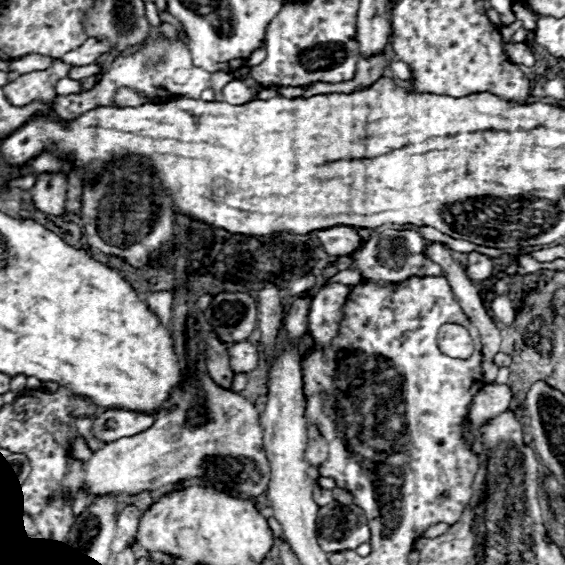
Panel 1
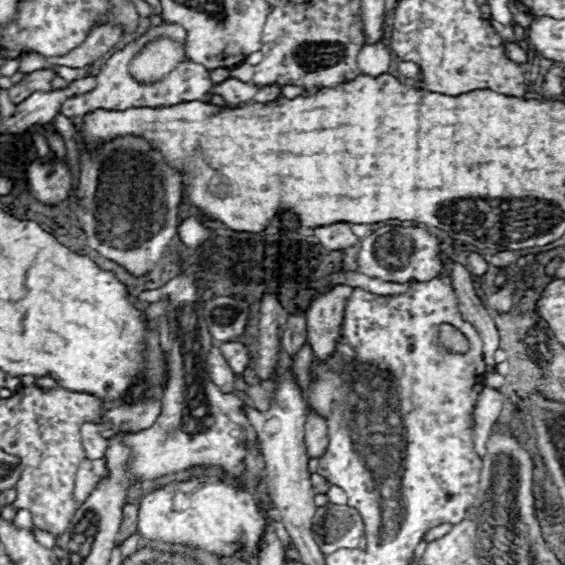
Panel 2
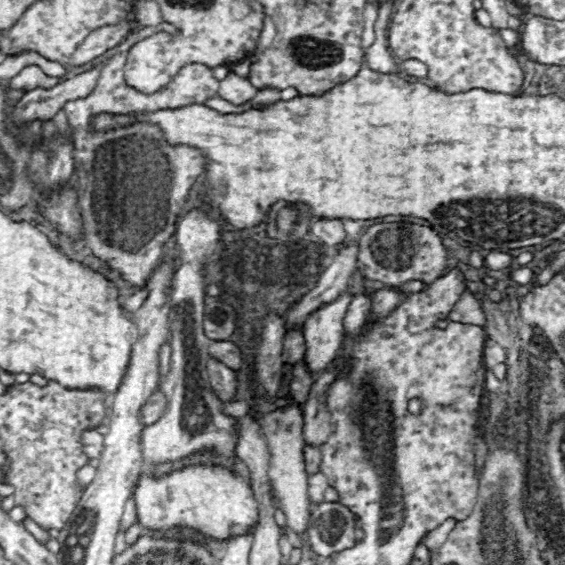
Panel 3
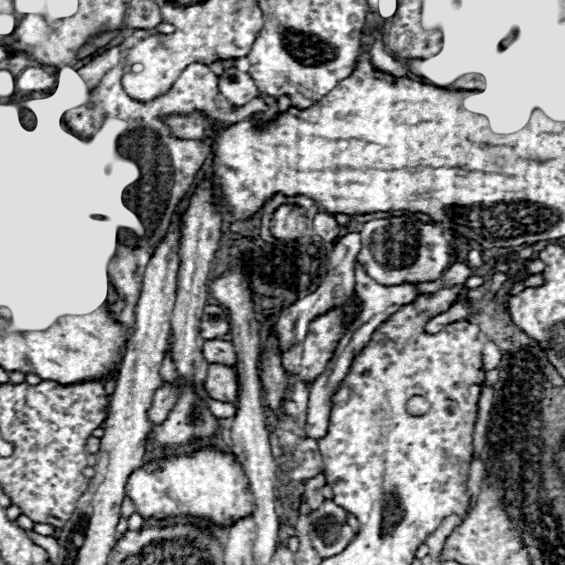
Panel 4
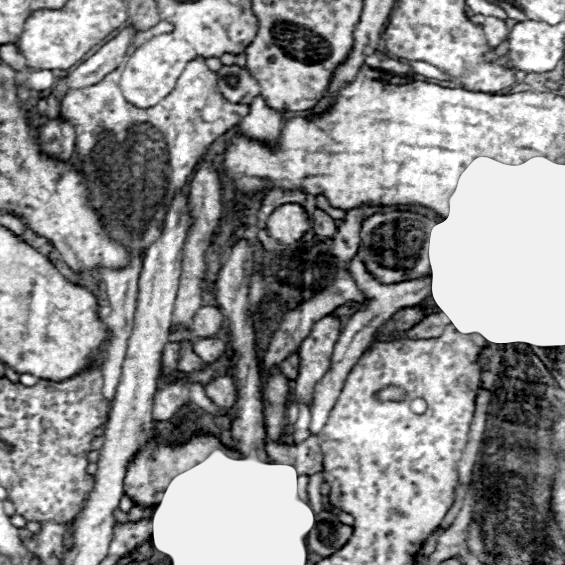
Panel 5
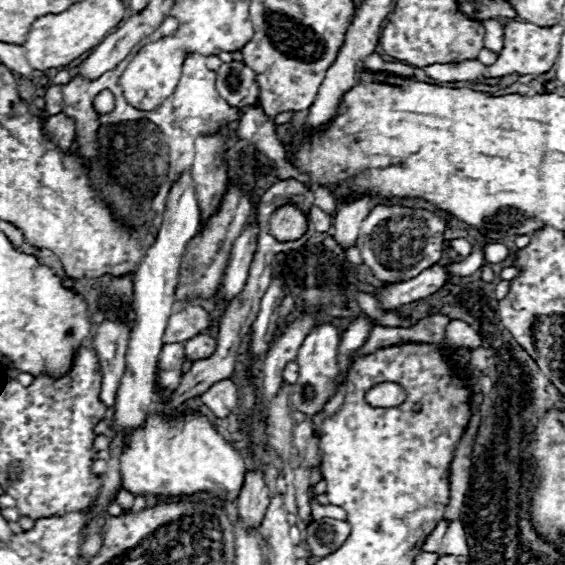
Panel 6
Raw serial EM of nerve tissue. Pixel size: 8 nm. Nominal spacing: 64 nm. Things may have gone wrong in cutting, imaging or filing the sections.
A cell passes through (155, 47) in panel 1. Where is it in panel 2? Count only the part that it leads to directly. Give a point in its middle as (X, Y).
(116, 90)

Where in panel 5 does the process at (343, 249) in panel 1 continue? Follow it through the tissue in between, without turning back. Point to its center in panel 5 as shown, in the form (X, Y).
(324, 225)

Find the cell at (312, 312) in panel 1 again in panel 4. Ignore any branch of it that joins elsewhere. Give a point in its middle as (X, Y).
(322, 339)

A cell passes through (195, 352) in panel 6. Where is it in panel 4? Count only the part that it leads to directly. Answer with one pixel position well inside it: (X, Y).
(218, 351)

